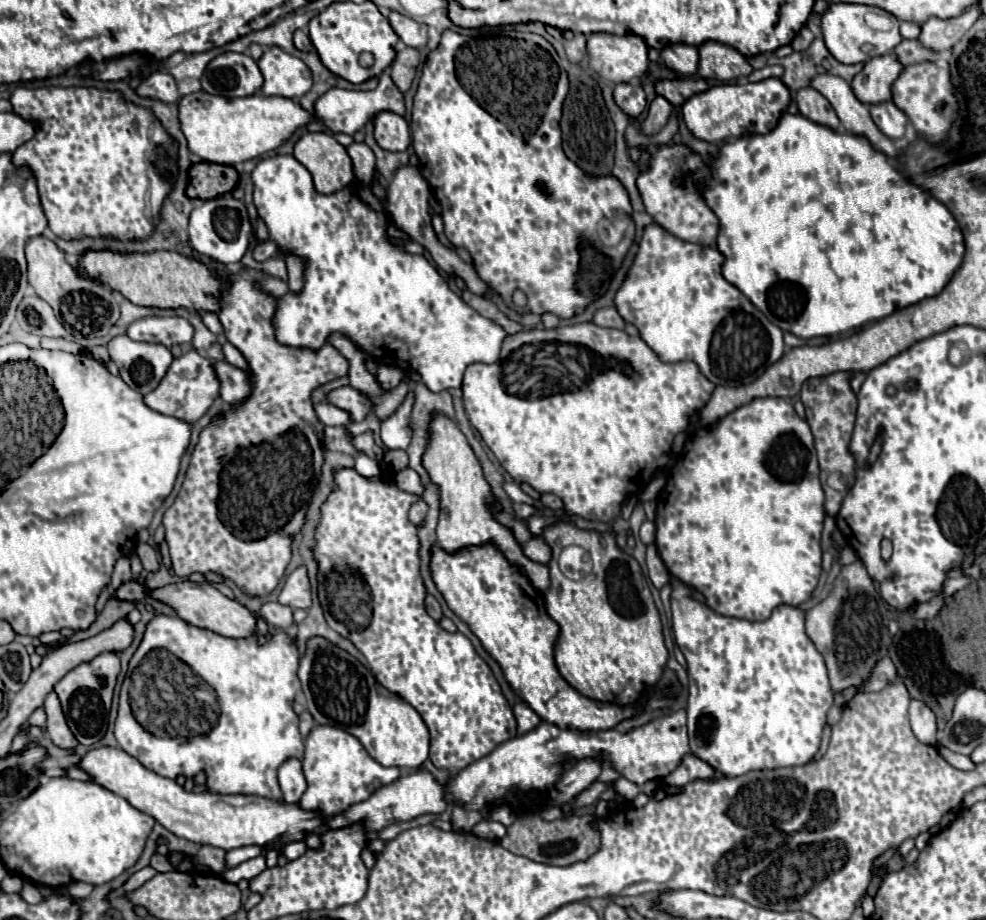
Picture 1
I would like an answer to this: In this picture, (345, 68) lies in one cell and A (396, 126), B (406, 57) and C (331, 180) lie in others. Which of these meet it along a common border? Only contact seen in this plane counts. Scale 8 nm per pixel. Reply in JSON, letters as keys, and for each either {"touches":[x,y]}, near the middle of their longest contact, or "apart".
{"A":"apart","B":{"touches":[394,58]},"C":"apart"}

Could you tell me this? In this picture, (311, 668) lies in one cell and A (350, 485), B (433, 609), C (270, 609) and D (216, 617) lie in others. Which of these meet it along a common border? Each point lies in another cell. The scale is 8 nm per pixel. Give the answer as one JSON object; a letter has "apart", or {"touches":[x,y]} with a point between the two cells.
{"A":{"touches":[406,702]},"B":"apart","C":"apart","D":"apart"}

